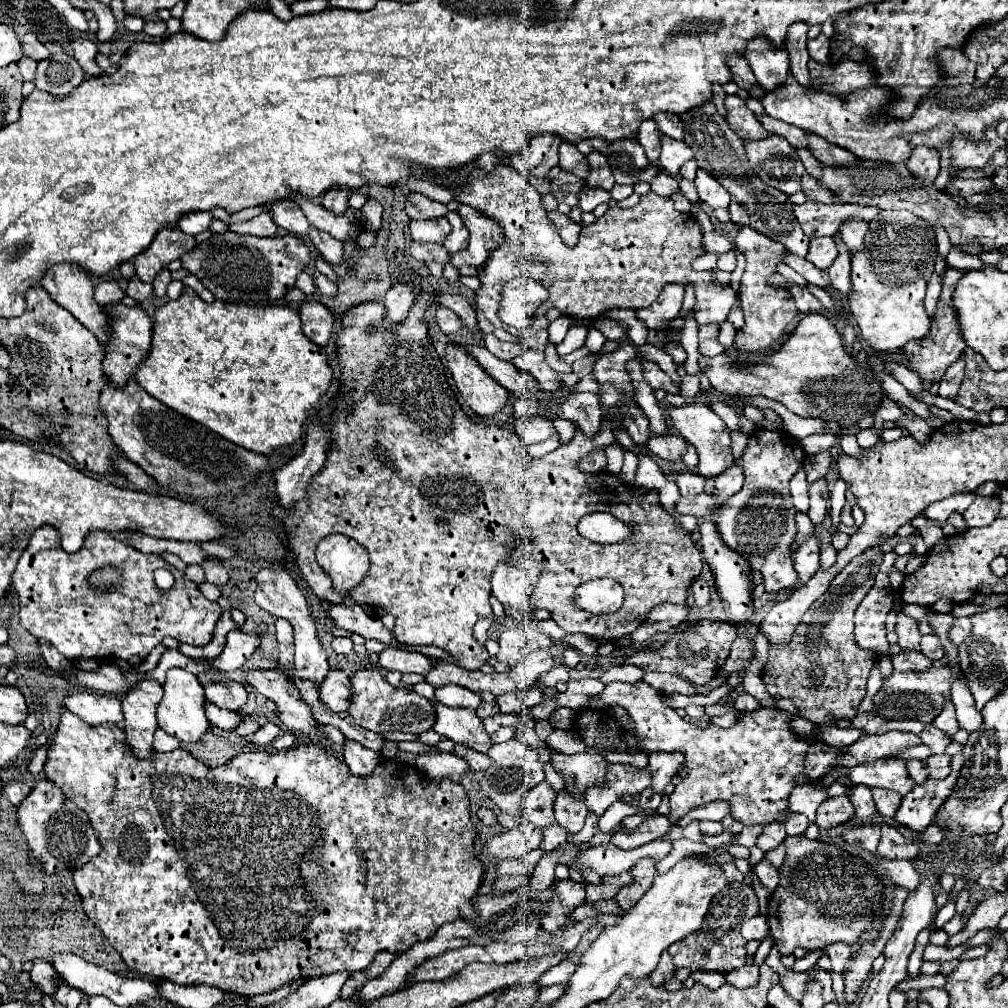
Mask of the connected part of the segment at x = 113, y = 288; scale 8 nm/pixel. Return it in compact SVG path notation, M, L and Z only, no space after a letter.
M100 281L94 287L94 299L100 307L106 307L110 303L118 303L124 297L124 291L118 287L116 281Z

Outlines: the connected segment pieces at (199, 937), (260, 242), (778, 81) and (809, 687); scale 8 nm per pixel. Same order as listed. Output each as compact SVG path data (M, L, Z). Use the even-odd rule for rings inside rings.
M64 709L60 715L58 733L48 749L44 771L46 777L50 777L50 781L54 781L64 795L70 795L70 799L90 817L102 845L100 855L92 857L92 861L74 869L72 873L88 919L104 933L130 969L152 979L168 979L180 985L204 983L222 991L236 991L250 997L270 993L298 977L320 977L336 971L362 971L372 963L378 951L388 949L390 953L404 953L416 941L430 939L442 923L458 917L474 917L470 899L480 885L482 863L472 855L474 823L470 819L470 801L464 787L452 779L432 781L420 769L402 765L394 759L382 761L372 777L352 775L344 761L314 745L298 745L274 755L264 751L240 753L232 757L228 765L214 769L206 767L184 749L156 753L146 761L138 761L120 727L112 723L90 727L80 721L80 717ZM282 919L308 919L308 923L300 931L294 931L292 927L282 925Z
M226 231L224 235L212 235L210 241L204 241L202 245L194 247L190 253L182 257L184 269L196 275L202 281L202 285L214 293L216 299L242 301L242 303L268 303L282 299L286 289L294 287L296 277L302 271L306 271L308 263L310 263L310 249L304 245L300 237L294 235L252 237L252 235L238 235L232 231Z
M758 37L748 43L746 59L764 89L776 89L788 79L788 53L784 47L772 49L768 41Z
M880 547L866 549L850 561L830 583L828 591L816 599L804 613L788 645L770 645L764 667L764 685L772 697L786 697L814 725L834 725L840 719L852 719L866 695L868 673L878 659L872 651L862 651L854 643L854 609L874 585L882 563Z

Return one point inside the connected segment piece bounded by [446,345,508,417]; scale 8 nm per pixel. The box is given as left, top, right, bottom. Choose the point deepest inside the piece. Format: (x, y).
(482, 394)

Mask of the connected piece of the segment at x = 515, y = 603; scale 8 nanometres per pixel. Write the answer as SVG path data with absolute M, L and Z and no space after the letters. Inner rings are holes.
M500 563L494 569L492 595L502 605L524 611L524 607L530 607L530 593L532 593L532 585L528 583L528 577L522 567Z

